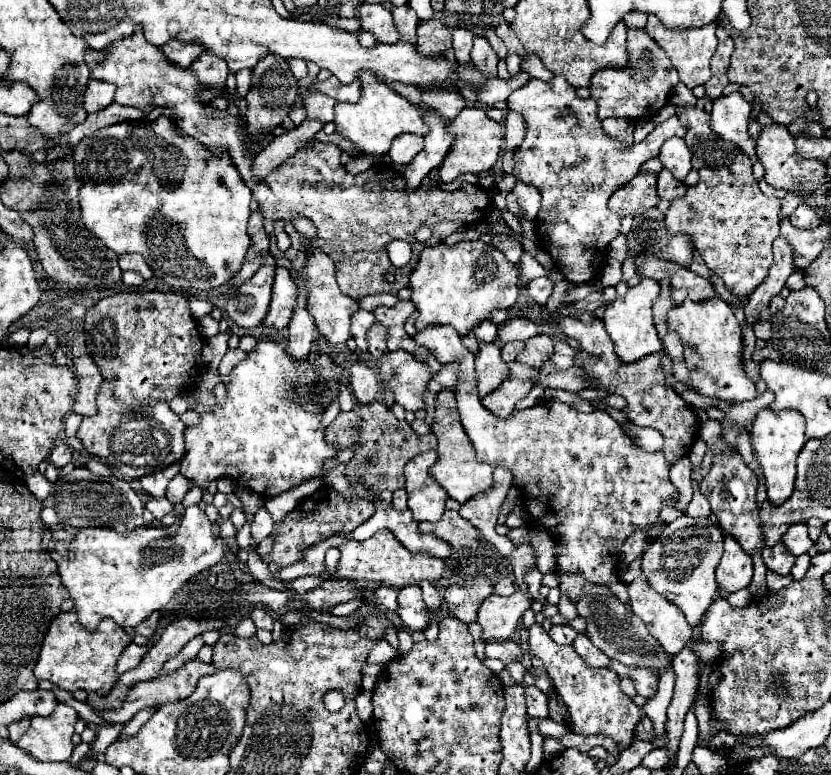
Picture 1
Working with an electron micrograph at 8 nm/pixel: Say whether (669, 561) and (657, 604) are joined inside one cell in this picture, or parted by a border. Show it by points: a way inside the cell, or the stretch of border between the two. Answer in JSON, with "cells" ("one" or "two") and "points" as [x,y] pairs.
{"cells":"two","points":[[646,582],[648,586],[657,590],[658,594],[662,594],[662,596],[665,596],[670,602],[673,602],[680,608],[688,624],[697,631]]}

